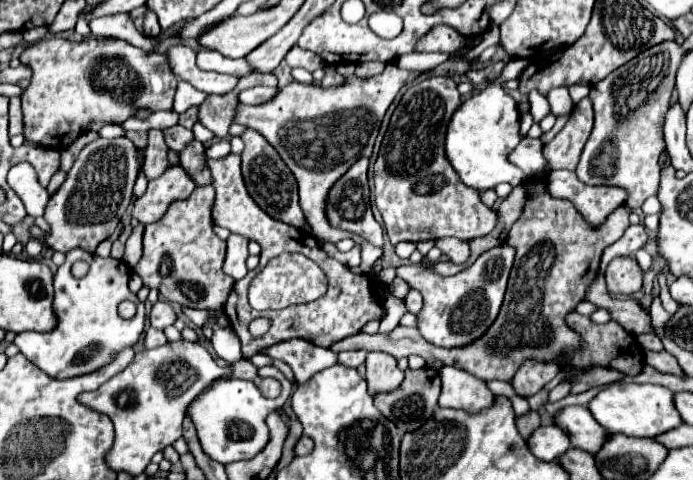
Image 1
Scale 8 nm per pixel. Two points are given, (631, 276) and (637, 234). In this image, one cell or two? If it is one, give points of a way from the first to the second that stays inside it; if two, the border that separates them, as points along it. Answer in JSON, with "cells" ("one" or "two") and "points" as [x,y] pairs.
{"cells":"two","points":[[604,275],[607,266],[615,258],[635,257]]}

